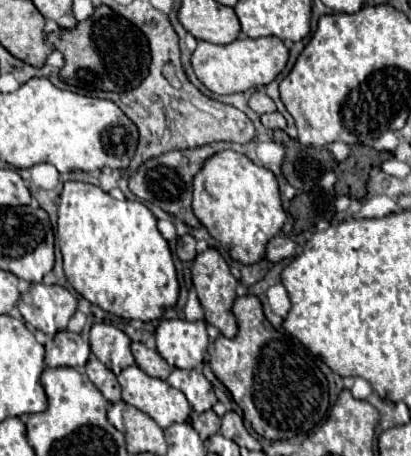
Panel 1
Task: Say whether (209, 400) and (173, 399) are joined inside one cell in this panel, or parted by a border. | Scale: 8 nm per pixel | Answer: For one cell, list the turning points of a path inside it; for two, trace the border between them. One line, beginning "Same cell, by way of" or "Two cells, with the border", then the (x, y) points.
Two cells, with the border (166, 380), (173, 388), (185, 394), (192, 411)

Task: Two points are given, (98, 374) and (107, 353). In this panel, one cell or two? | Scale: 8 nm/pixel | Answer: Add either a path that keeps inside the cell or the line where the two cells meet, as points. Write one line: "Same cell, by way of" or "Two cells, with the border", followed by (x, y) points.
Two cells, with the border (92, 353), (105, 366), (107, 366), (107, 368), (109, 368), (109, 370), (111, 370), (113, 374), (116, 374), (117, 376)

